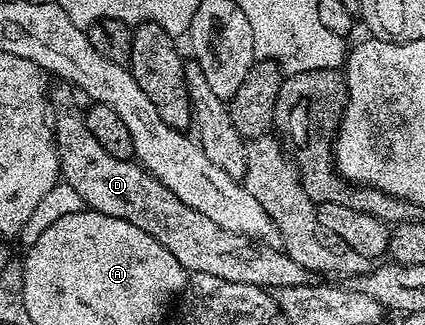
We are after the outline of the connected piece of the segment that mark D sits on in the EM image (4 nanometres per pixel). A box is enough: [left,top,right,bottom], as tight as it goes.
[50,82,309,290]

